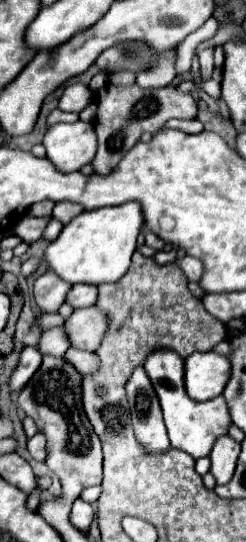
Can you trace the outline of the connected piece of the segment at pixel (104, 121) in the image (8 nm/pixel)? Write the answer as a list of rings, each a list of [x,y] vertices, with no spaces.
[[[108,84],[98,92],[98,116],[96,116],[96,136],[98,152],[92,160],[96,174],[108,174],[122,156],[140,140],[142,132],[158,132],[170,118],[196,118],[196,102],[190,94],[180,94],[176,88],[150,88],[142,90],[136,84],[128,88]]]

